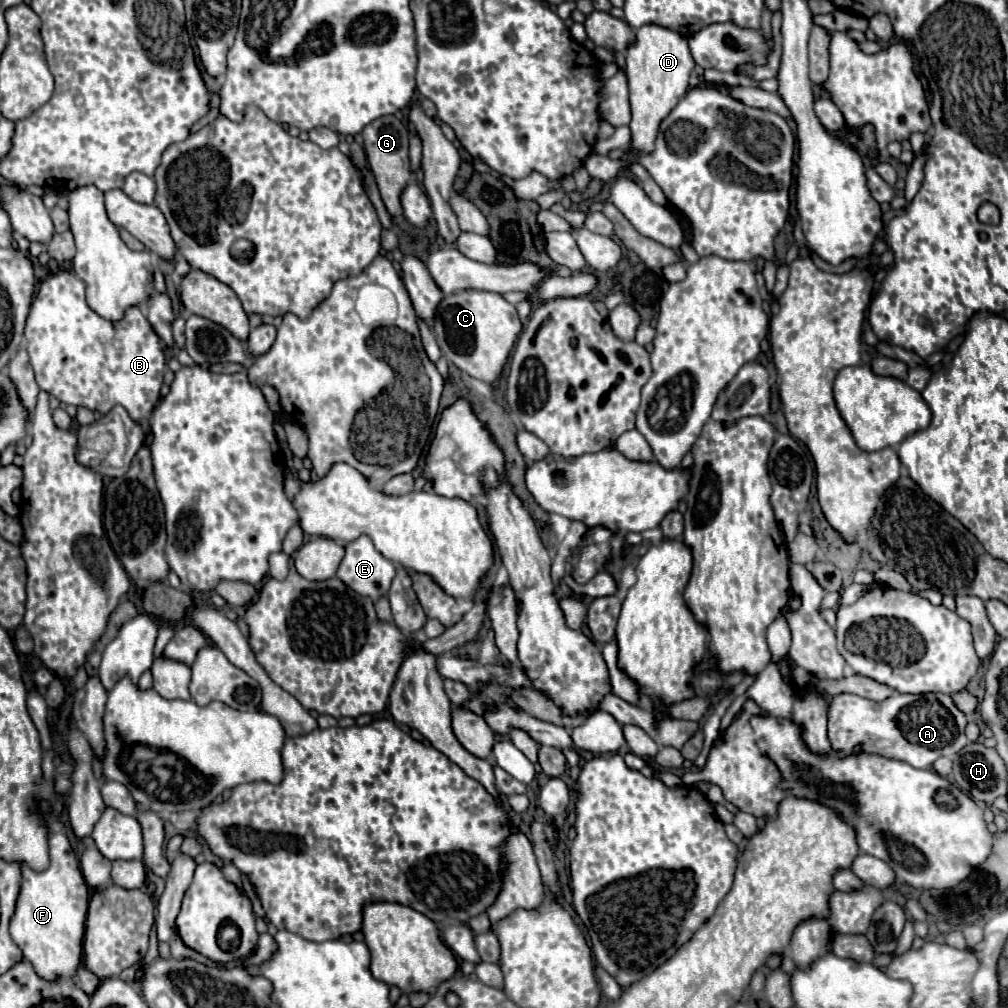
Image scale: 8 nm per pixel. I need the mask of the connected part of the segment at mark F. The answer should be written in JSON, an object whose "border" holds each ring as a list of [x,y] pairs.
{"border":[[[39,798],[33,800],[33,806],[49,832],[51,864],[47,870],[35,872],[25,862],[21,862],[21,892],[15,914],[9,922],[9,930],[13,942],[21,948],[25,960],[33,964],[35,972],[45,980],[57,980],[59,976],[75,976],[75,968],[81,964],[81,942],[85,932],[89,890],[79,870],[77,856],[65,834],[59,810],[55,804],[43,808]]]}

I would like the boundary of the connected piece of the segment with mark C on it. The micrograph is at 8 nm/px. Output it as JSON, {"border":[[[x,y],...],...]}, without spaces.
{"border":[[[461,290],[443,296],[433,318],[433,332],[441,354],[459,370],[493,386],[497,384],[501,368],[521,332],[521,326],[523,324],[517,316],[515,306],[501,294],[485,290]]]}

